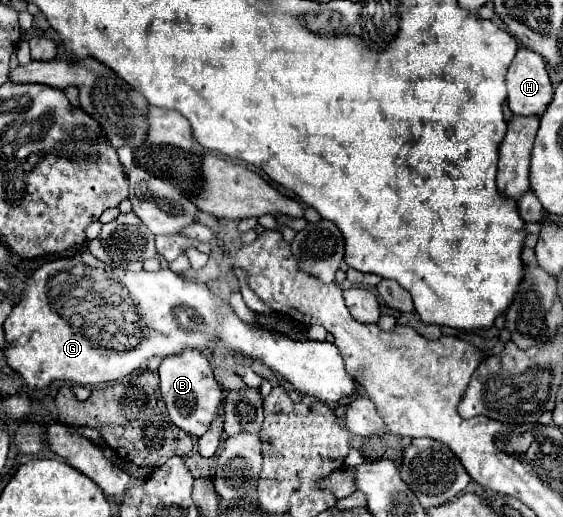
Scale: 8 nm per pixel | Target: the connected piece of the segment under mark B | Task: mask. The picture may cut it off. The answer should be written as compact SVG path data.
M186 349L178 357L164 359L158 367L158 377L160 377L160 393L166 403L170 421L180 429L184 429L186 433L202 437L208 431L210 421L218 413L218 407L224 399L224 391L216 383L208 359L200 351Z

